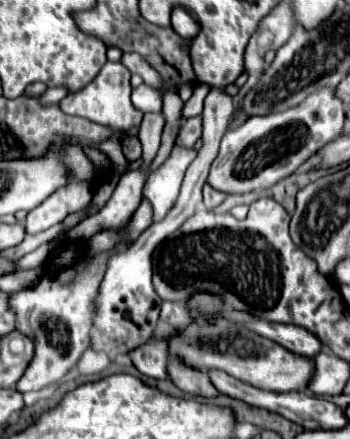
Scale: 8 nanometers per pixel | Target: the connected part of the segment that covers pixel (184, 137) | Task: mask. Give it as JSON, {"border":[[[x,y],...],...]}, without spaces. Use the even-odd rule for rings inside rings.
{"border":[[[191,117],[183,121],[183,127],[177,137],[177,147],[191,149],[199,137],[201,137],[201,117]]]}

